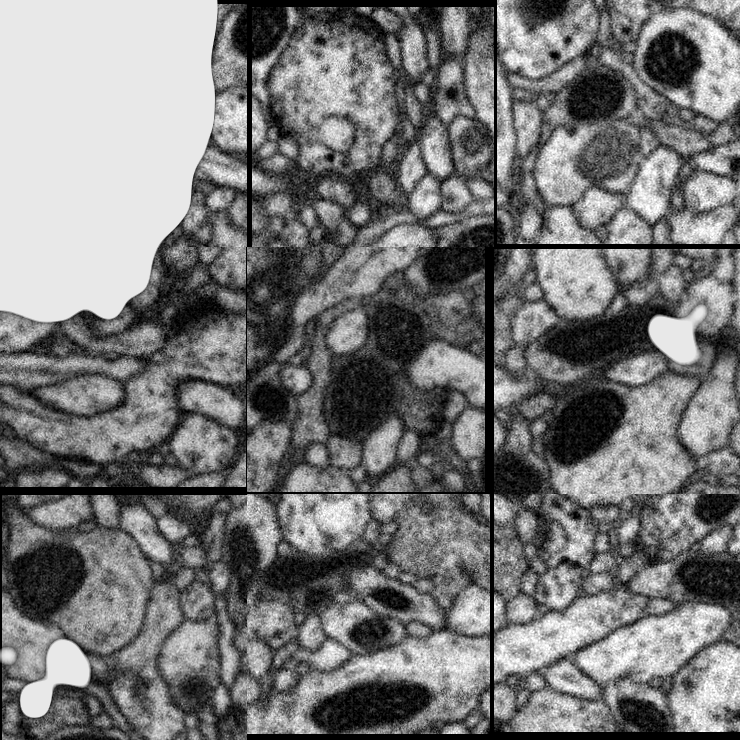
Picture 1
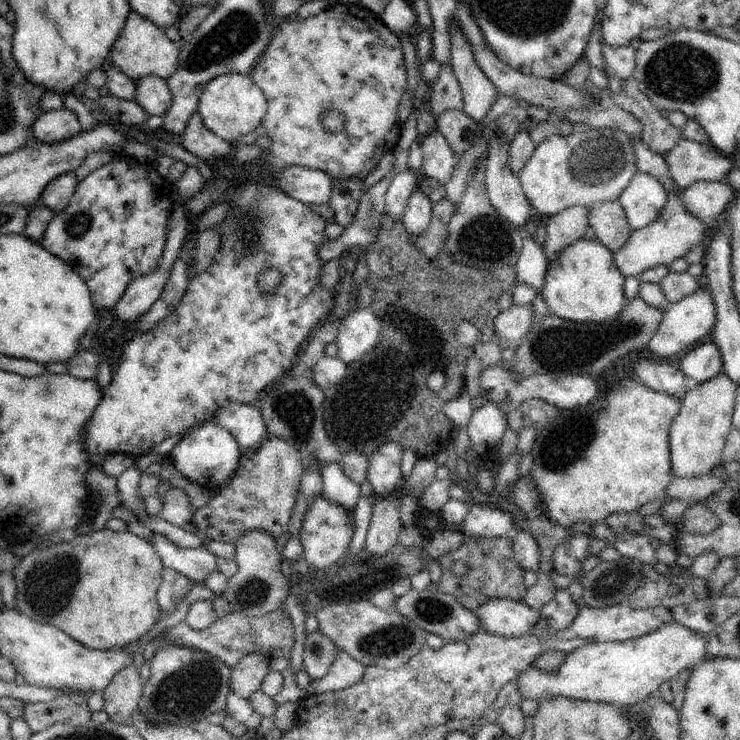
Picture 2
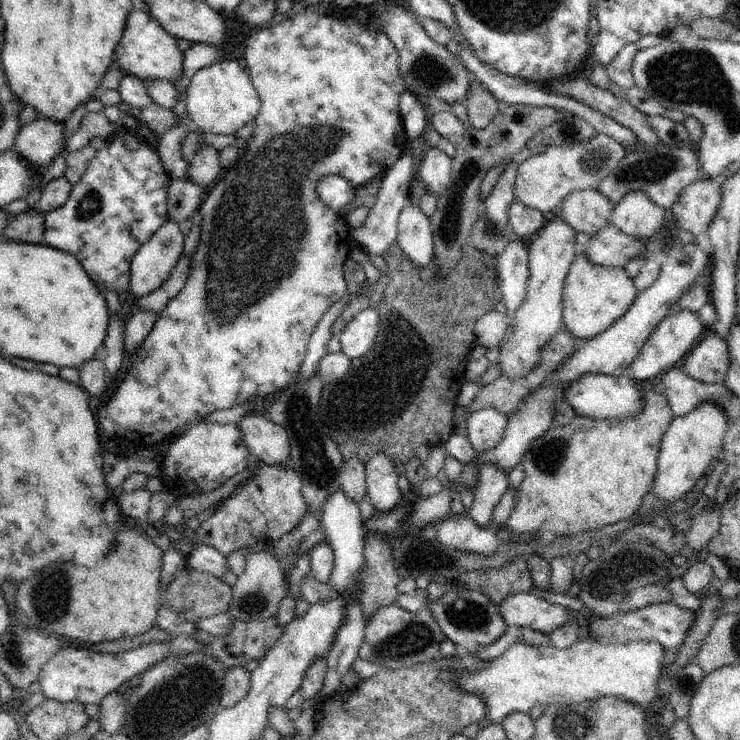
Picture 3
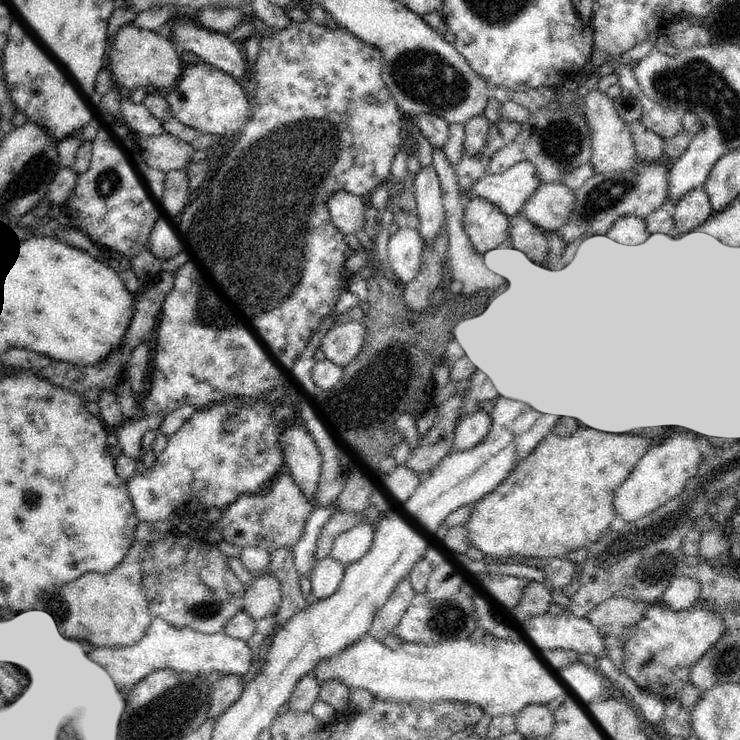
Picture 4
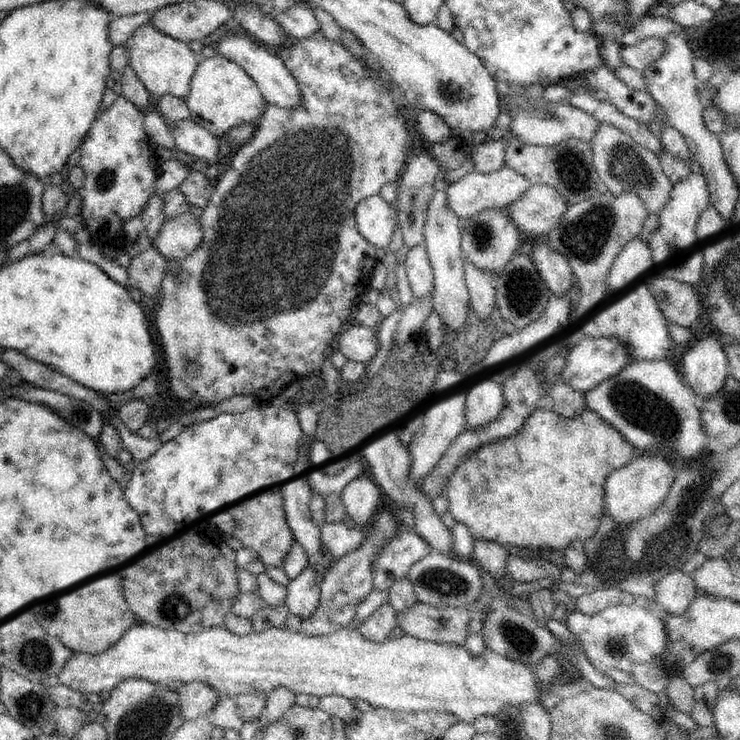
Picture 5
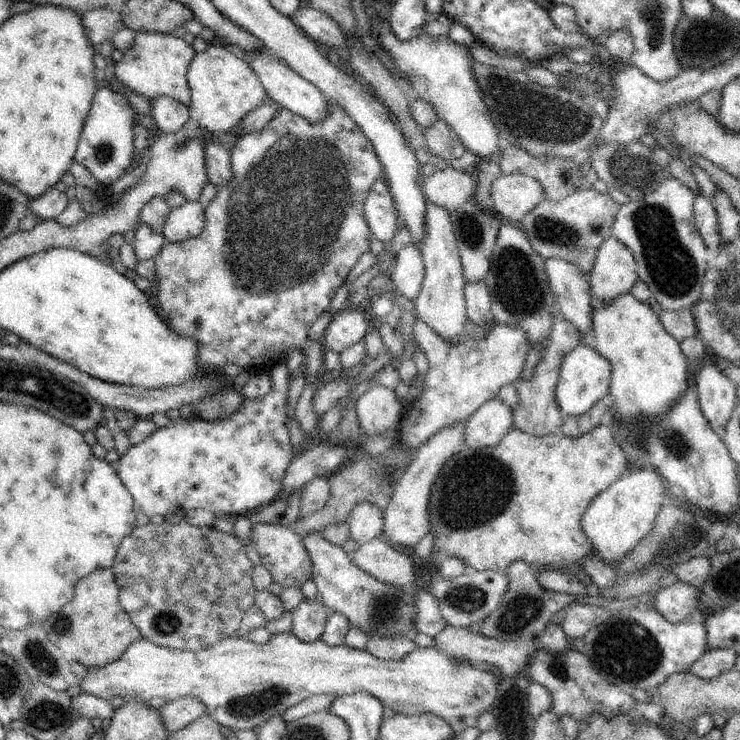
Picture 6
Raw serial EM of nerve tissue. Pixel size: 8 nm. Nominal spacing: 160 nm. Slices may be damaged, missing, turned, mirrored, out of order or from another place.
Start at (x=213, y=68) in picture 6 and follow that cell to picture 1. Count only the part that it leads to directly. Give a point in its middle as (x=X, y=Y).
(x=235, y=118)

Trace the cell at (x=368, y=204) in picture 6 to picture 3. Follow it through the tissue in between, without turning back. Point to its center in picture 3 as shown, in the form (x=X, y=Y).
(x=336, y=192)

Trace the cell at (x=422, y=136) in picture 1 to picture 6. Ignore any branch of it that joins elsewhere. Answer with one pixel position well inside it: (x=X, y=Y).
(x=442, y=306)

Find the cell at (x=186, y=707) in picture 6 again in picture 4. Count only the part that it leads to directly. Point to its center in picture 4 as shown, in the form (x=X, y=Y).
(x=227, y=689)

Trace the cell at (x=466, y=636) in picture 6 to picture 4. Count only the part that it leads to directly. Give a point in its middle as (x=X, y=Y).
(x=424, y=623)

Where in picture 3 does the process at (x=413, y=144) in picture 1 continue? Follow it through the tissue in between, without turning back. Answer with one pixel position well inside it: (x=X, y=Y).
(x=381, y=230)

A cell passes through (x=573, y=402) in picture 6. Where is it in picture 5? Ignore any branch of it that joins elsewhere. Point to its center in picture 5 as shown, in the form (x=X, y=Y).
(x=593, y=359)

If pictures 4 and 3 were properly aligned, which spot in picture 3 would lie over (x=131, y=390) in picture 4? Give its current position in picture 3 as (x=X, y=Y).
(x=123, y=397)

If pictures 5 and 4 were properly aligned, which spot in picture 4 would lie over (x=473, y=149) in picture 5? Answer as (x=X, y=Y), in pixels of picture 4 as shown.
(x=465, y=147)

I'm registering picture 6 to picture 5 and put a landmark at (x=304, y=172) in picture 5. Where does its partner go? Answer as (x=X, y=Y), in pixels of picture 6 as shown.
(x=300, y=165)

